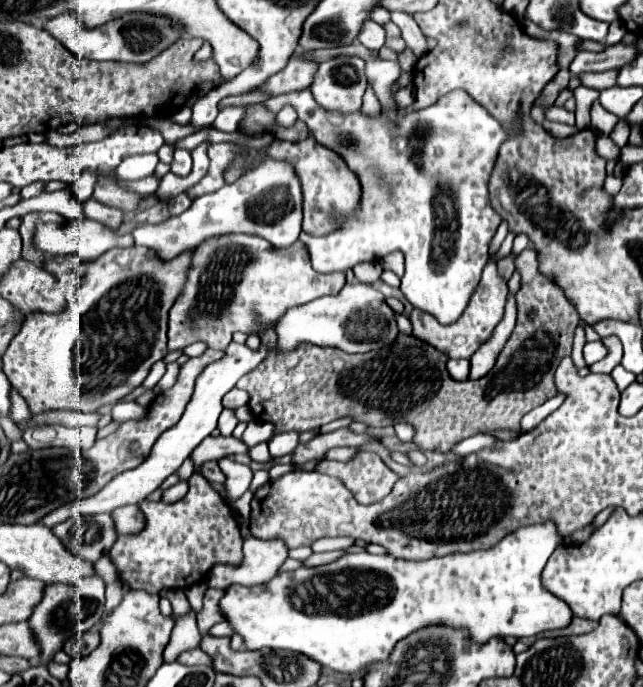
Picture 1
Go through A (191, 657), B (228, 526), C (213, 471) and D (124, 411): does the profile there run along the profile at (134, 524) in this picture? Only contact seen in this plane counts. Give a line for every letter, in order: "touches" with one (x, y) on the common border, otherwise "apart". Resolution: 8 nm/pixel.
A: apart
B: touches (144, 525)
C: apart
D: apart

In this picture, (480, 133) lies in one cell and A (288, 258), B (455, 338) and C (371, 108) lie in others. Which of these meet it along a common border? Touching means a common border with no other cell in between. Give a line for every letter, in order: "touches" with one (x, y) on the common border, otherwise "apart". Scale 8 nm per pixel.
A: touches (310, 261)
B: touches (463, 310)
C: touches (369, 116)

